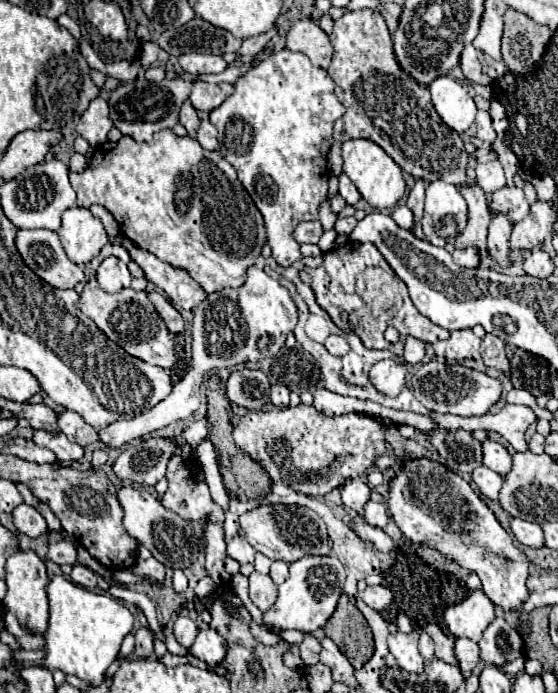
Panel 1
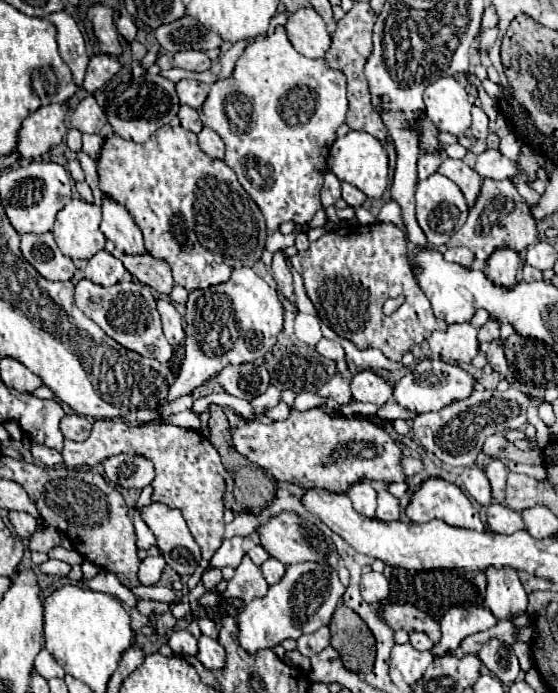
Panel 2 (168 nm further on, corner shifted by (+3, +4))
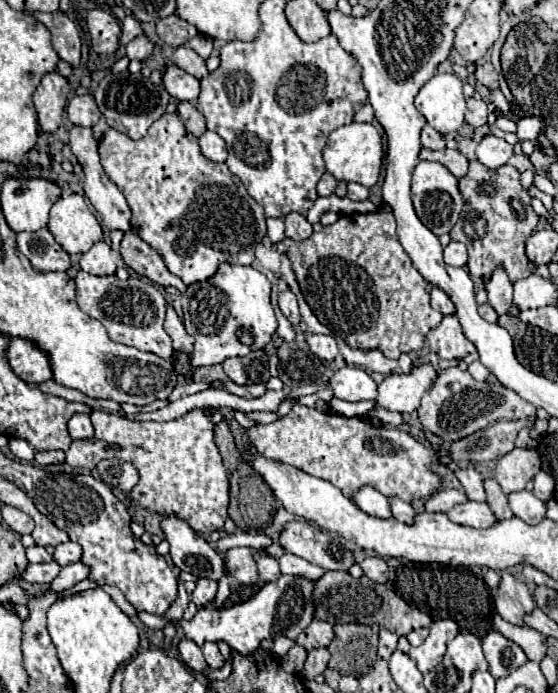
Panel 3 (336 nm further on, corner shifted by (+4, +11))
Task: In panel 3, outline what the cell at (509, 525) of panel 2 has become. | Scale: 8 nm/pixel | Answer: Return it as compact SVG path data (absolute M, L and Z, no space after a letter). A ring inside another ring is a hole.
M464 502L456 504L446 512L446 516L460 526L472 526L472 528L488 528L496 524L496 516L492 516L492 510L486 502Z

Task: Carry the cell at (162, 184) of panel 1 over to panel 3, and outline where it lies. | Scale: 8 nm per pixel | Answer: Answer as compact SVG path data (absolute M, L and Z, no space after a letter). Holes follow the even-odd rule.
M162 114L140 140L132 140L128 134L108 128L100 140L100 162L106 176L128 200L132 210L132 230L162 256L166 268L180 276L184 284L208 280L222 262L242 266L252 264L254 250L266 236L264 210L252 196L248 196L240 178L234 176L226 164L214 164L202 156L198 138L184 128L178 114Z

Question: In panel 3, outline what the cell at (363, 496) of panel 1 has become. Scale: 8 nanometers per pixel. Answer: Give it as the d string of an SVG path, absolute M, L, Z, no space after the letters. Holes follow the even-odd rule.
M364 486L358 490L354 502L370 516L374 518L392 518L392 512L390 512L390 502L386 496L382 496L380 492L376 492L372 486Z

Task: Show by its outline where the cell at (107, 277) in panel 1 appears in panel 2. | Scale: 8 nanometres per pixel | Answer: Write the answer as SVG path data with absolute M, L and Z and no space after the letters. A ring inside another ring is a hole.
M99 251L95 257L87 261L87 267L85 267L85 277L103 287L119 283L123 275L125 275L123 263L107 251Z

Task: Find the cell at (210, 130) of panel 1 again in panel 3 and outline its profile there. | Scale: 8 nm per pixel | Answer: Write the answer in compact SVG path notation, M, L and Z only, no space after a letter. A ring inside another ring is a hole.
M206 130L200 136L200 148L202 148L202 154L212 162L226 162L226 158L228 158L226 144L220 136L216 136L216 132Z

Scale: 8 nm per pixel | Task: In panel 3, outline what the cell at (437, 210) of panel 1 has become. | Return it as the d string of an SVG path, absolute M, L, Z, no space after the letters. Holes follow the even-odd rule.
M420 160L412 172L412 204L414 204L414 210L420 218L420 222L432 230L434 234L444 234L444 232L450 232L462 212L462 206L464 206L464 200L460 196L460 190L458 190L458 180L442 166L442 164L436 164L436 162L428 162L428 160Z

